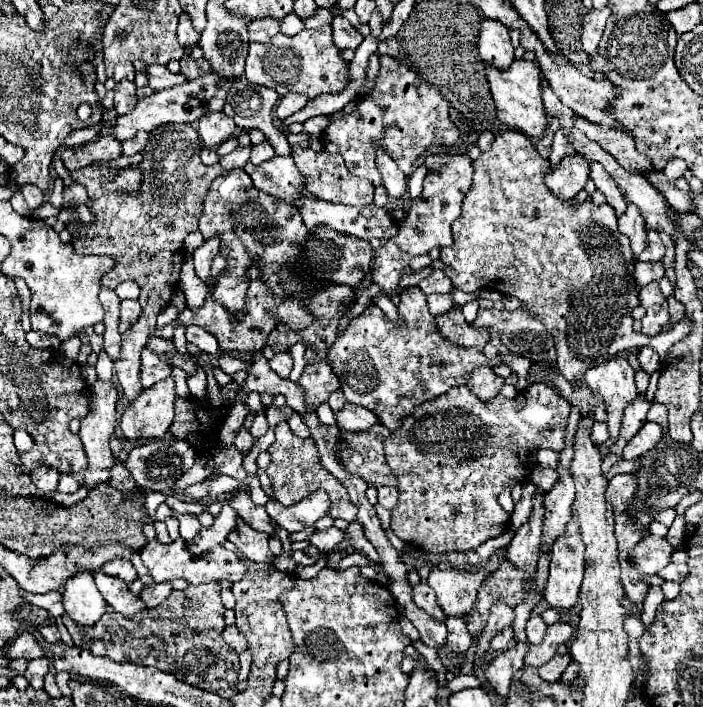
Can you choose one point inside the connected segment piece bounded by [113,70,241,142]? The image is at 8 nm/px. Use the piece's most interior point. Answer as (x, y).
(185, 104)

